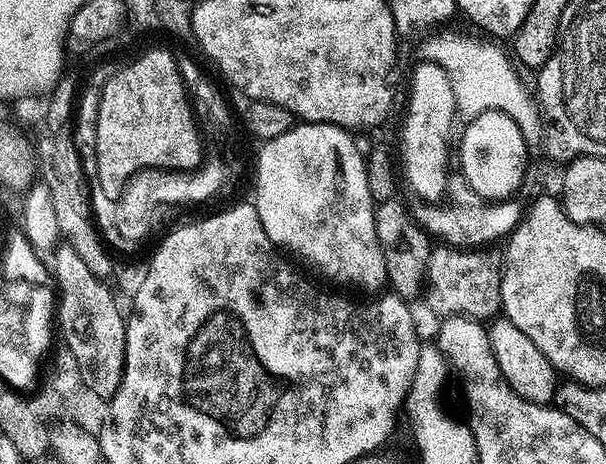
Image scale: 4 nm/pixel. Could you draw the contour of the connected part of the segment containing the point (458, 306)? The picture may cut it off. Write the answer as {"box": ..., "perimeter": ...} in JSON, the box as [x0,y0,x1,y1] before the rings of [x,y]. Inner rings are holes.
{"box":[425,244,501,320],"perimeter":[[[439,244],[432,249],[427,261],[427,274],[425,277],[425,298],[427,294],[427,306],[435,314],[440,314],[440,319],[451,318],[455,315],[463,315],[469,319],[491,320],[501,310],[501,258],[497,253],[490,254],[487,248],[460,248]]]}

